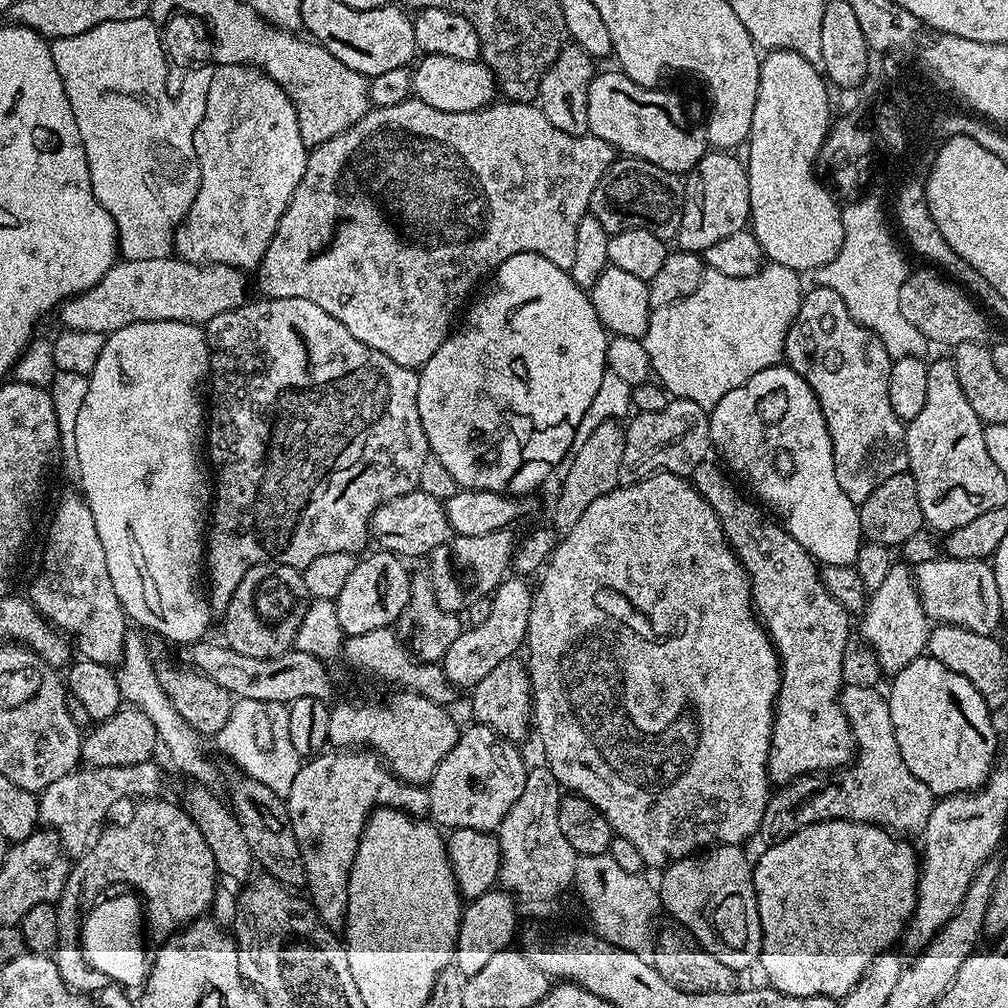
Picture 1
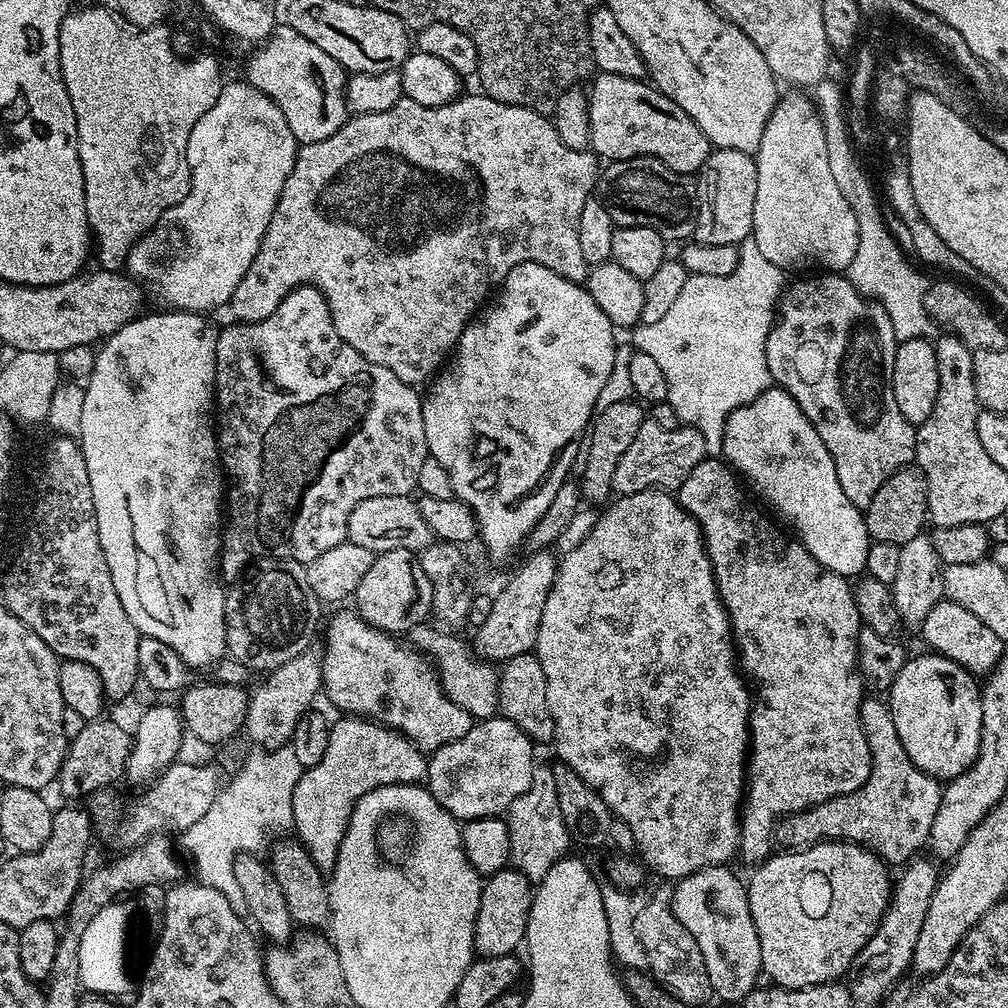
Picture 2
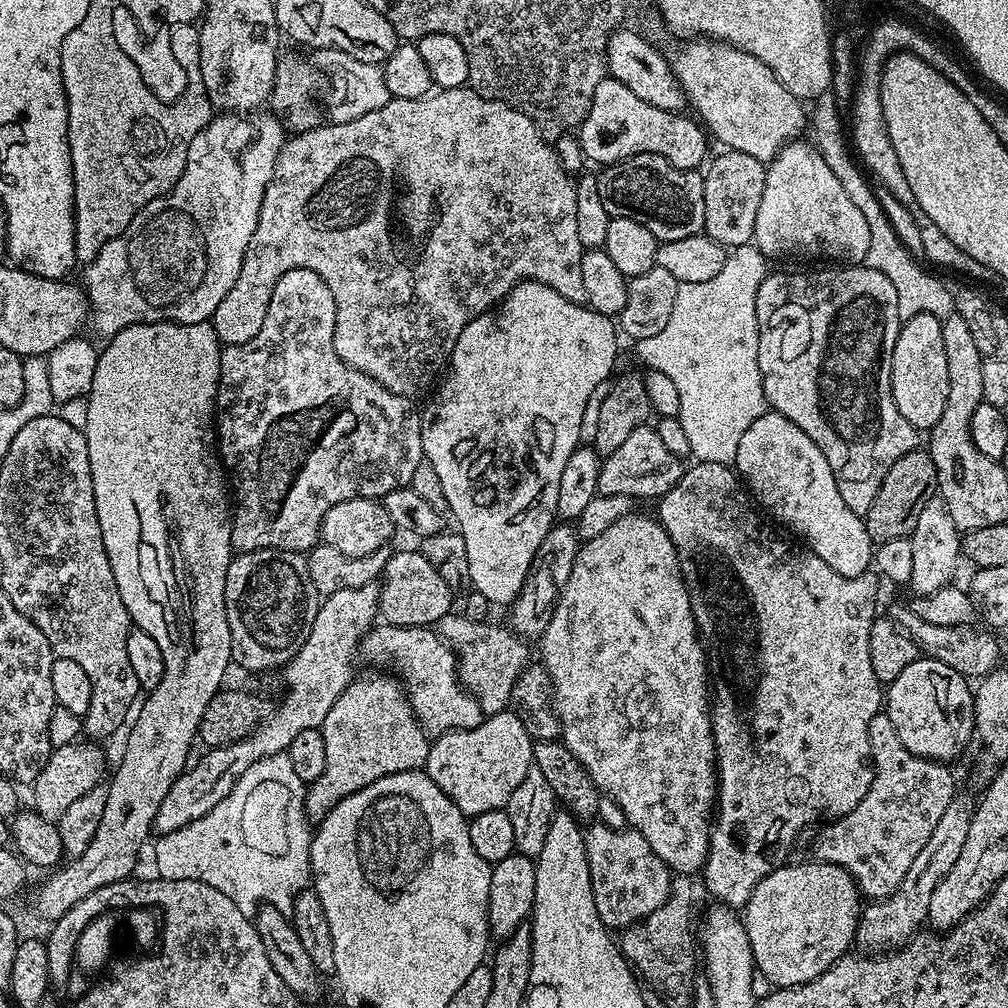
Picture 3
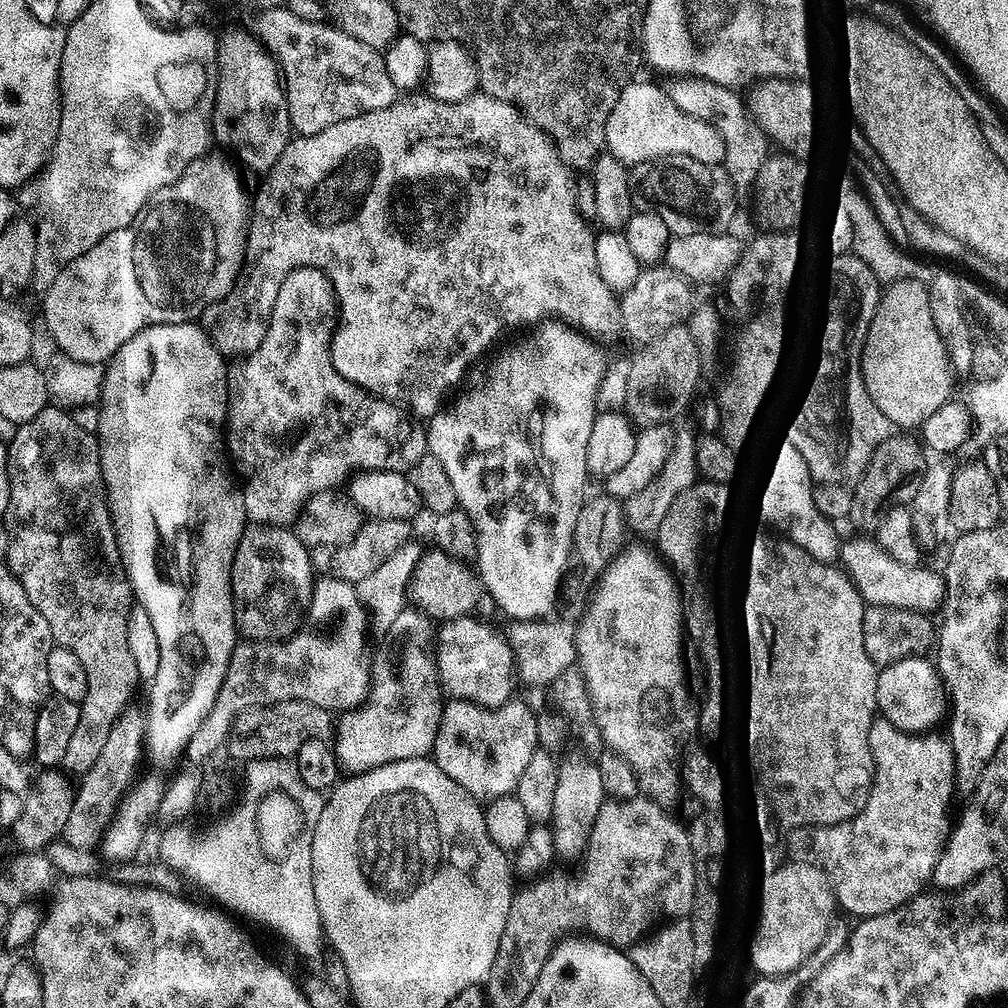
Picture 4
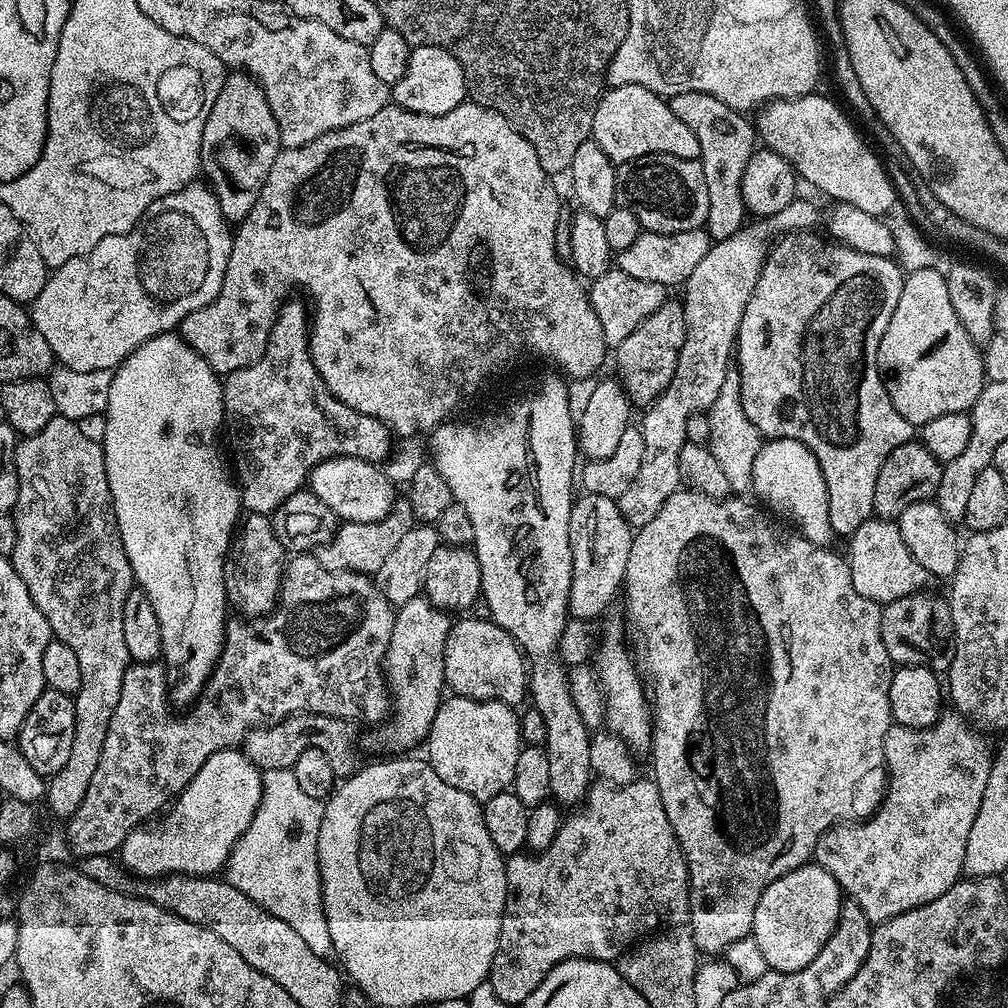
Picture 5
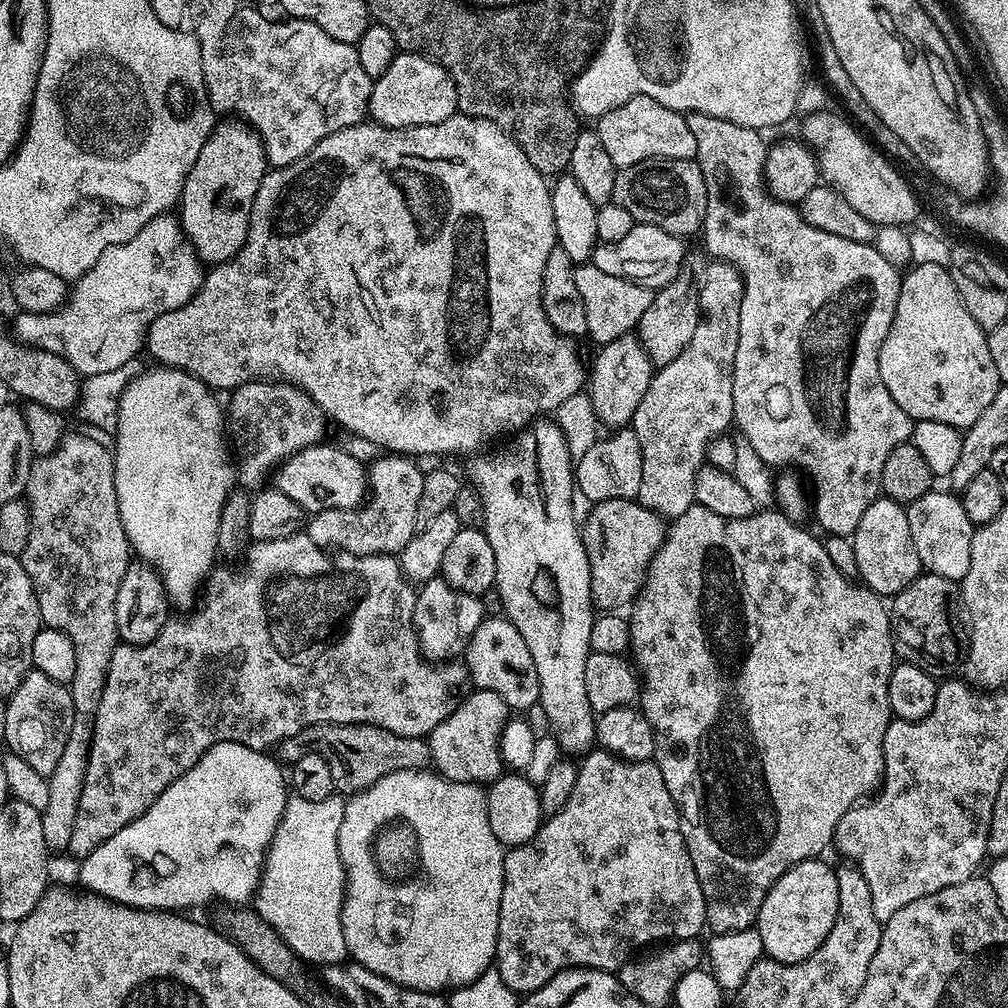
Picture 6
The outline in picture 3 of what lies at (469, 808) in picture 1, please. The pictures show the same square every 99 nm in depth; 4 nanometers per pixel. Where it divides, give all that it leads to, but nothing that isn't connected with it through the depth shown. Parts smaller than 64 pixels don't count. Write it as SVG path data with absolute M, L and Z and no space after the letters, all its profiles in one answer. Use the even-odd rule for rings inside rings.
M505 710L487 717L473 728L455 728L453 732L435 737L428 749L426 771L438 790L442 790L442 794L446 794L446 798L450 798L450 802L454 802L454 806L458 806L458 810L462 810L467 817L486 814L490 810L504 810L507 809L514 790L518 790L522 778L526 778L529 768L533 767L533 743L526 726L515 711Z

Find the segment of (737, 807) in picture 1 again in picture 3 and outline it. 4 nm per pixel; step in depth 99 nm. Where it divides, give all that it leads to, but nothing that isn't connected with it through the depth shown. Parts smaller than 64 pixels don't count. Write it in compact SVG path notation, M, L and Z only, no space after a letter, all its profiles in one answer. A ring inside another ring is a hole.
M633 510L628 515L619 517L616 522L607 526L602 534L581 543L580 552L570 570L570 578L566 578L564 587L560 590L560 597L556 600L556 608L550 618L550 626L546 626L538 647L544 655L543 667L547 668L552 679L552 695L565 746L578 758L578 762L588 772L599 791L614 798L622 806L629 825L635 828L638 834L642 834L646 842L650 842L650 850L654 850L654 854L662 858L664 865L676 874L696 874L703 869L708 857L714 809L718 799L718 767L716 742L712 737L710 680L708 684L710 669L705 645L696 631L692 599L688 596L688 585L680 574L680 559L674 542L655 515L639 516L638 512Z

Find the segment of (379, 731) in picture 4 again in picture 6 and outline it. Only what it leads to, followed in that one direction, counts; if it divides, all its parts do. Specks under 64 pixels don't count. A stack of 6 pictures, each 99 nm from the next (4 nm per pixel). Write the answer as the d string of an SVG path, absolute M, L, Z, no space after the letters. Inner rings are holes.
M444 579L427 580L419 585L416 605L412 615L412 627L416 632L416 643L425 660L429 662L452 662L468 647L468 640L476 627L486 618L485 601L478 596L459 592Z

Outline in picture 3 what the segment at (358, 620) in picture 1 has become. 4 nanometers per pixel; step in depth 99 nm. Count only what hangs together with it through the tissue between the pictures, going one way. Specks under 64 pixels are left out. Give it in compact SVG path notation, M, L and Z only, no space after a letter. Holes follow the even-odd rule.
M419 550L413 552L395 552L389 555L384 574L378 581L380 599L378 601L378 612L383 623L394 624L398 628L419 628L421 626L434 626L444 615L451 613L452 596L454 589L444 580L442 574L423 556Z

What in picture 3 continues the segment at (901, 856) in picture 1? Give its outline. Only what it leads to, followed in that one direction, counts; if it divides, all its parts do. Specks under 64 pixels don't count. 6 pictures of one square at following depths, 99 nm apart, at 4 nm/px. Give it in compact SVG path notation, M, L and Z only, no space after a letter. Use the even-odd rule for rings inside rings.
M819 862L792 863L762 878L742 909L757 973L776 988L810 982L845 955L853 947L862 911L862 893L846 869Z

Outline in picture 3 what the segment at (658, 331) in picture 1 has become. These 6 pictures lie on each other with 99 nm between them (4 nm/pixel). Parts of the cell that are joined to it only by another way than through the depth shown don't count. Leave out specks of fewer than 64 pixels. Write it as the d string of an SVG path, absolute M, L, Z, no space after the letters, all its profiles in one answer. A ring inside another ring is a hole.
M754 243L733 247L725 257L722 270L707 282L682 283L674 298L674 311L659 334L635 341L637 356L647 369L663 372L677 389L680 408L677 418L687 435L691 457L698 462L733 465L742 435L765 411L761 368L758 366L756 294L767 279L768 259Z

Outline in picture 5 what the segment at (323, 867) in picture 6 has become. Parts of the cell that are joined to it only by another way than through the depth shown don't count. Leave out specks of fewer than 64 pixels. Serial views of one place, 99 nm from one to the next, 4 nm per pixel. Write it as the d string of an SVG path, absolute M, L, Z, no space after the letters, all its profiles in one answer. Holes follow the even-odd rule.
M279 768L263 773L262 798L250 826L238 838L232 848L226 865L226 880L246 898L250 898L262 910L274 914L274 918L282 918L286 926L292 927L297 934L302 934L306 946L314 950L314 954L328 958L333 955L330 942L330 926L326 926L326 914L322 902L322 882L318 870L318 834L324 817L324 806L321 801L310 798L298 786L298 778L294 778L291 768Z

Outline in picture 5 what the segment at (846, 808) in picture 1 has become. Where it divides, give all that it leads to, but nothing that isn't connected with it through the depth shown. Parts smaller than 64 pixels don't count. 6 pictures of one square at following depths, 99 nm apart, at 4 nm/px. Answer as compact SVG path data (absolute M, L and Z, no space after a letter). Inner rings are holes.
M955 710L945 711L930 728L907 728L901 724L893 723L891 728L886 730L884 739L884 766L890 773L890 779L886 784L884 799L880 801L880 807L868 817L867 820L859 822L841 822L835 828L828 829L818 838L816 851L814 853L815 863L825 868L829 874L836 879L841 893L852 899L855 904L862 906L866 918L873 922L889 920L906 910L914 910L926 902L934 902L950 886L961 879L964 872L964 855L966 854L966 838L970 838L970 826L974 826L974 818L978 818L978 806L982 806L982 792L986 790L986 780L990 778L992 769L993 749L987 748L978 737L975 736L973 725L965 717Z

